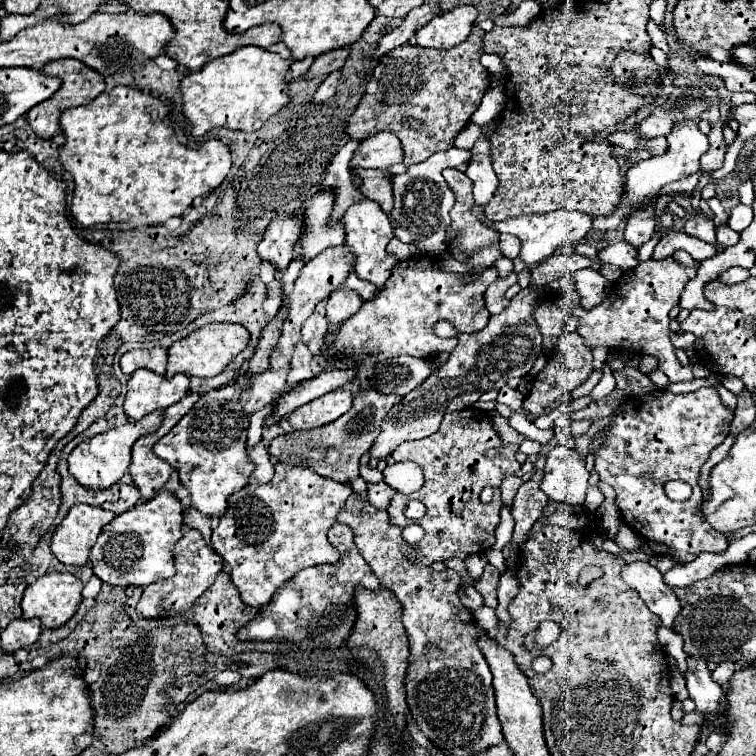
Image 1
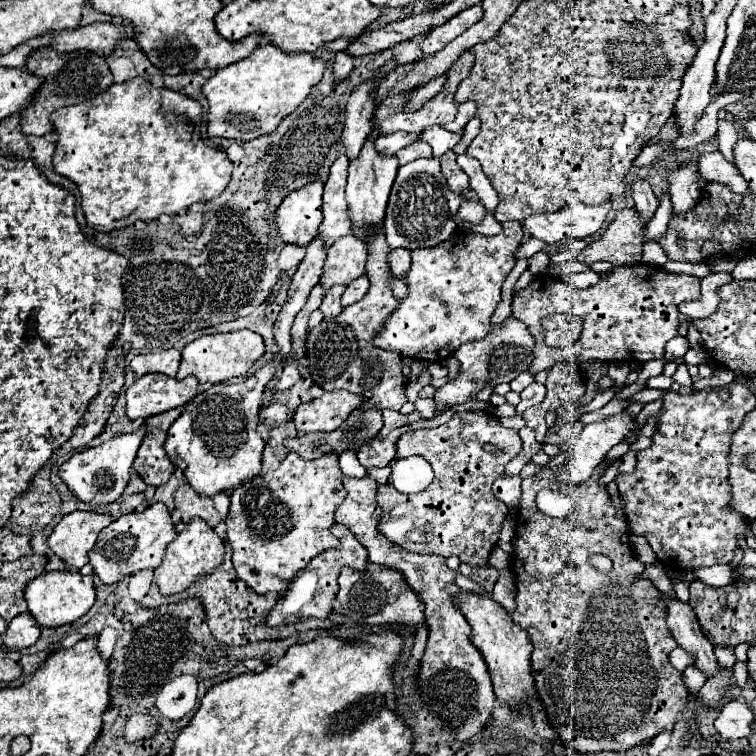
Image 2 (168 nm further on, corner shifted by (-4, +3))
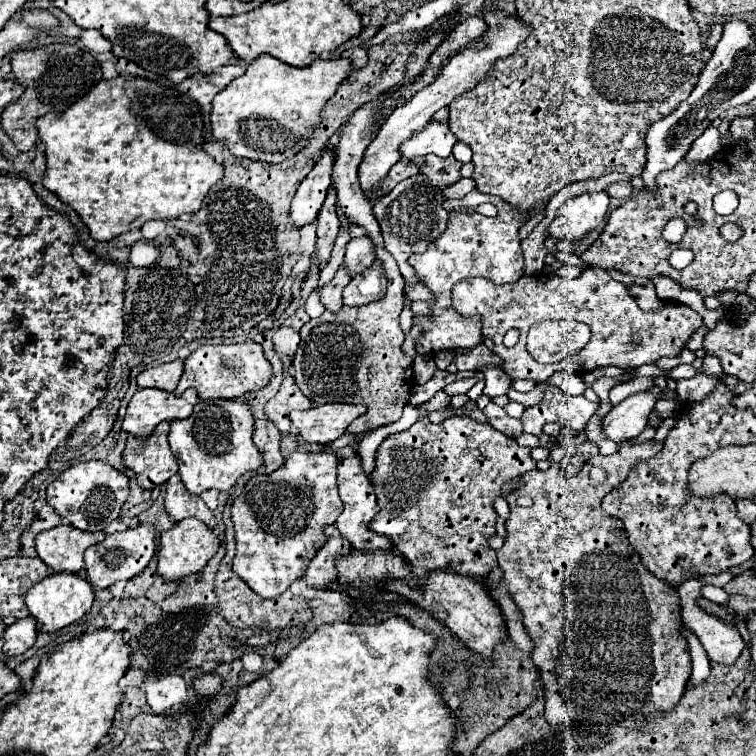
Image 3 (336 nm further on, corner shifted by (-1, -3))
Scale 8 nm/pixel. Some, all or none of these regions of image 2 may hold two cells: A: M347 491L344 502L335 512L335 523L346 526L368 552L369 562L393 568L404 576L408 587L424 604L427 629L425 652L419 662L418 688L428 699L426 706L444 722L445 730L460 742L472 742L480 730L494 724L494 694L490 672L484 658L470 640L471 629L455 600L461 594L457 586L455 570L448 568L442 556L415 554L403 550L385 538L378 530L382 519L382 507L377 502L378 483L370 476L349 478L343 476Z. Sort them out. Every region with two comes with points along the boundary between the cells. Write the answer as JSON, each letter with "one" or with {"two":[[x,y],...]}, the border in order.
{"A":"one"}

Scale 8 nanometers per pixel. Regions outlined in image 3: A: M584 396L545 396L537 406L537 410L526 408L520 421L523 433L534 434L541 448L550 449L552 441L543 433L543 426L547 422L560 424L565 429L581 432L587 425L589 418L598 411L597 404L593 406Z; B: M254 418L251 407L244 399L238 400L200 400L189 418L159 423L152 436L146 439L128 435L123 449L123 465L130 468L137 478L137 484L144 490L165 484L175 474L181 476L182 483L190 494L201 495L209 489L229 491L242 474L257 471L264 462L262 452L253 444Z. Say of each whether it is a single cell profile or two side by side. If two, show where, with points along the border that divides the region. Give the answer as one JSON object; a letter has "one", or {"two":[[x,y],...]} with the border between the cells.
{"A":"one","B":{"two":[[170,423],[167,443],[177,464],[178,472]]}}

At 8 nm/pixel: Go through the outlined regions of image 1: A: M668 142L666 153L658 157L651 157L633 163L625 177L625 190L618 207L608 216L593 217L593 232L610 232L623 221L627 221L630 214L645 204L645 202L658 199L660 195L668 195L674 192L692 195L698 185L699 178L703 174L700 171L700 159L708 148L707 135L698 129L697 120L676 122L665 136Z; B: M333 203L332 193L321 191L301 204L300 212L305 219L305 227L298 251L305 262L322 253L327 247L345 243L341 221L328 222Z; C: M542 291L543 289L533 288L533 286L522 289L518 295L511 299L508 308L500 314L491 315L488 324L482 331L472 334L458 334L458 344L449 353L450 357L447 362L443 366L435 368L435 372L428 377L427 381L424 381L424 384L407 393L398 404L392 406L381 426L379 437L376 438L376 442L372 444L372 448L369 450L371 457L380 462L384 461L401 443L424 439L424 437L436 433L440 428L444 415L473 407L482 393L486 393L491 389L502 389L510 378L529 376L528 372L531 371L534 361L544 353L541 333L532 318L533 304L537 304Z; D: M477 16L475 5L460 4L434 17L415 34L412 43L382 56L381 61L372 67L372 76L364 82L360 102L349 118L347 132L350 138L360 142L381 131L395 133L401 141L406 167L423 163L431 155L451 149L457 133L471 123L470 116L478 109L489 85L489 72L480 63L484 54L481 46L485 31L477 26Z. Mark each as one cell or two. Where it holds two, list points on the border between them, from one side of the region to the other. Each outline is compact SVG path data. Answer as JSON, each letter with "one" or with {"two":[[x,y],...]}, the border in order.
{"A":{"two":[[699,168],[688,176],[668,182],[659,191],[660,194]]},"B":"one","C":"one","D":{"two":[[475,22],[464,40],[447,49],[427,48],[415,44],[413,41]]}}

